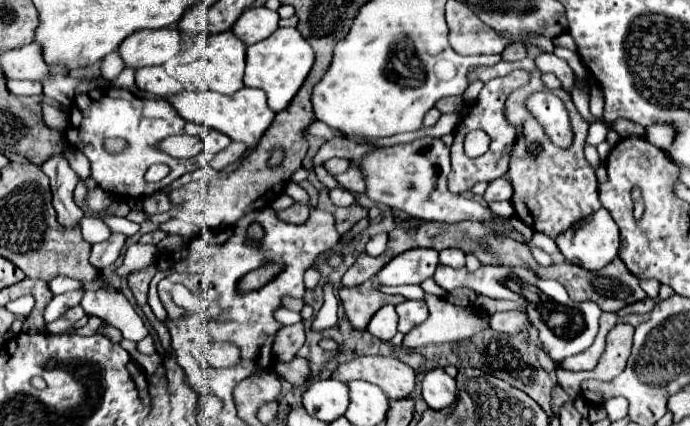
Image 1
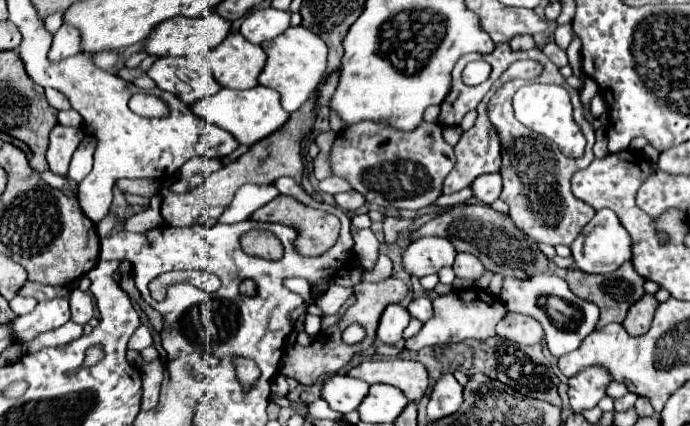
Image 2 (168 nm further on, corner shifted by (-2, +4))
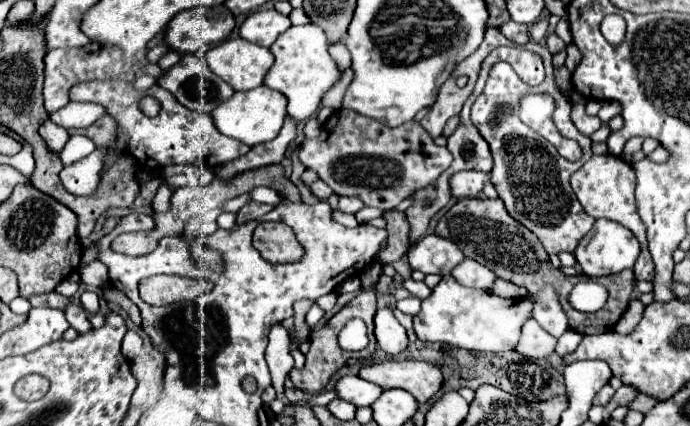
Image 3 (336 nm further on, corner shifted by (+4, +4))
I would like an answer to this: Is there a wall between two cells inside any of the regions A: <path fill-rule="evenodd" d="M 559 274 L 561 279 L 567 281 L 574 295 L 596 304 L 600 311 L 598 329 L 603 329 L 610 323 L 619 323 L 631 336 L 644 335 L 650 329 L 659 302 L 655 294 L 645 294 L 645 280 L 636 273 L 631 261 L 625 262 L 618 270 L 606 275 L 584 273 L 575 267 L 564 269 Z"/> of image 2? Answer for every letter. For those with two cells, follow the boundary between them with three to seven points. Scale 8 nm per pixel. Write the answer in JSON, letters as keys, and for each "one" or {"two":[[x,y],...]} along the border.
{"A":{"two":[[644,293],[627,311],[621,321],[622,323]]}}

